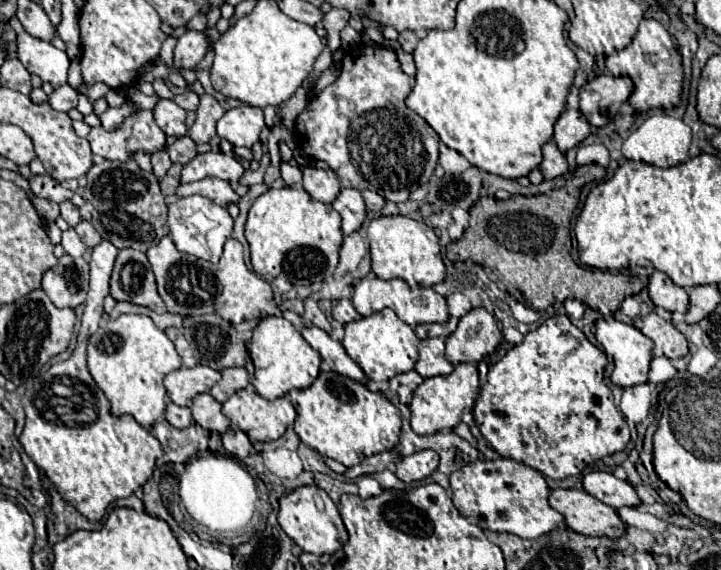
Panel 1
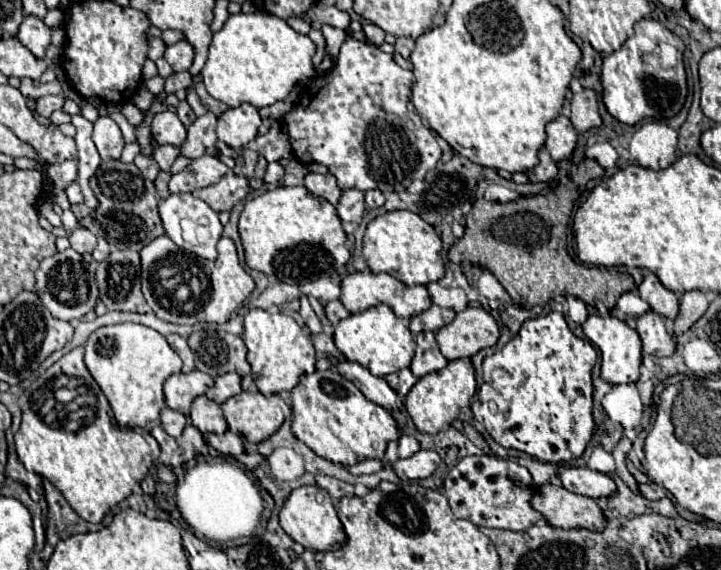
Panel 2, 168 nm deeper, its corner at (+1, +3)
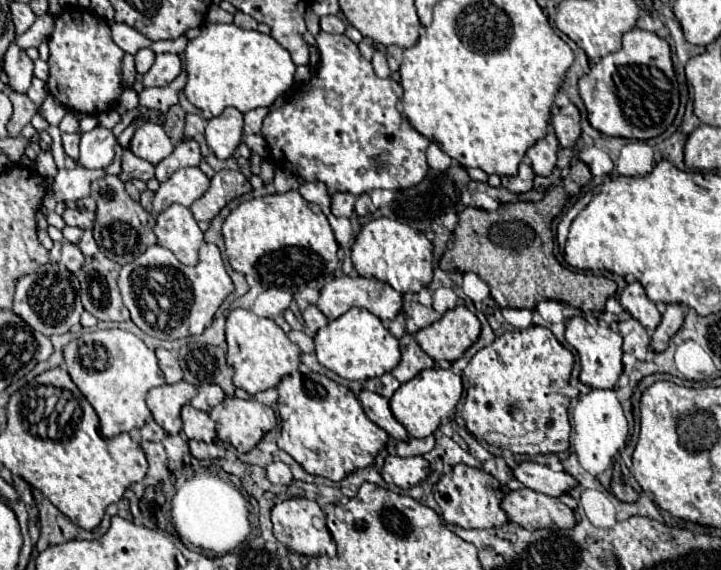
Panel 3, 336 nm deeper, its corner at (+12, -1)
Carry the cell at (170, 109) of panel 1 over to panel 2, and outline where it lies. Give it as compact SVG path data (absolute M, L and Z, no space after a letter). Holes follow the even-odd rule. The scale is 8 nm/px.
M163 110L153 116L151 132L159 144L173 144L173 146L181 146L187 136L183 122L179 122L179 116L171 110Z

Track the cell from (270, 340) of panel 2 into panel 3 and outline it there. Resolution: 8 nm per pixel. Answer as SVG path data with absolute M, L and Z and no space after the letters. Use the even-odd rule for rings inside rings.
M236 308L226 318L226 344L228 364L234 368L234 386L256 394L274 388L284 376L298 370L300 348L288 340L282 328L268 318L260 318L250 310Z

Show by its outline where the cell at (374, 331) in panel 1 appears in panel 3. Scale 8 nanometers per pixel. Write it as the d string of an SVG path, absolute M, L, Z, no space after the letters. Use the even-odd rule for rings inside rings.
M350 308L336 320L330 320L314 336L318 362L346 380L368 380L390 372L400 362L398 340L384 328L378 316L370 314L366 308Z

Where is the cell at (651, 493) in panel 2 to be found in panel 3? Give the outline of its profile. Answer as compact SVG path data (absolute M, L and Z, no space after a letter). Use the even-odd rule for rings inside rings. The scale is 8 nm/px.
M610 484L610 490L612 494L620 500L620 502L636 502L638 500L638 492L626 484Z

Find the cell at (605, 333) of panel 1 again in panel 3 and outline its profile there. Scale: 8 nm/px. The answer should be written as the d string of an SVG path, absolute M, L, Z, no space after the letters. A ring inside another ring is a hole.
M582 316L566 322L566 340L580 356L580 382L592 388L614 388L622 374L622 338L618 332L601 324L590 324Z

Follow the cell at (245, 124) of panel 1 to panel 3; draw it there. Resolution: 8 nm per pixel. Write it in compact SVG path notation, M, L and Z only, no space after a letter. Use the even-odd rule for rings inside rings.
M226 108L220 116L208 120L204 136L216 158L226 160L234 154L234 150L242 142L242 126L242 114L236 108Z

